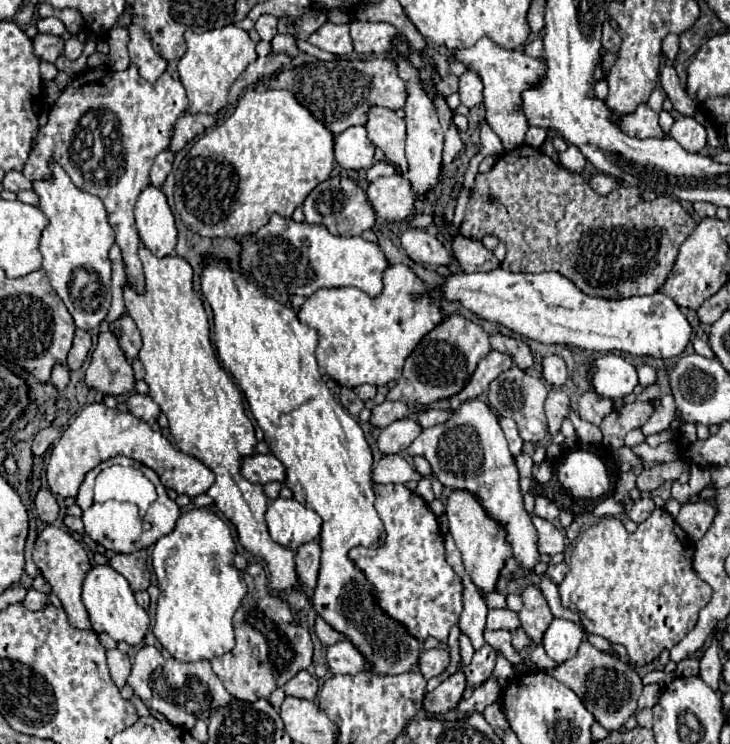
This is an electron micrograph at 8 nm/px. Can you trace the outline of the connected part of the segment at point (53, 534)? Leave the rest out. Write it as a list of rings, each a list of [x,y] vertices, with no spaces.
[[[48,525],[36,539],[34,563],[40,569],[40,573],[44,575],[44,579],[48,581],[48,585],[52,587],[52,593],[60,599],[60,603],[62,603],[66,615],[68,615],[70,625],[76,627],[76,629],[90,629],[88,611],[86,611],[86,607],[80,599],[84,571],[88,571],[88,567],[90,567],[90,559],[88,559],[84,547],[68,531]]]

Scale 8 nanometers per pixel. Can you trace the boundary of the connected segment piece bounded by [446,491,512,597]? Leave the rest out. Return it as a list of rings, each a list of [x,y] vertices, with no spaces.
[[[452,491],[446,501],[446,517],[450,525],[450,533],[456,541],[456,547],[462,553],[464,567],[468,575],[472,577],[474,585],[478,587],[480,595],[488,595],[496,589],[496,581],[500,575],[500,569],[504,563],[512,557],[512,547],[508,547],[502,527],[488,517],[488,513],[482,509],[482,505],[476,501],[476,497],[468,491]]]

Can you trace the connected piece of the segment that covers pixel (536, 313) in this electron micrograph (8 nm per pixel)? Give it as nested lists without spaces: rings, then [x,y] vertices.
[[[496,269],[490,273],[460,273],[450,275],[442,283],[442,295],[448,301],[460,301],[468,311],[476,313],[478,317],[484,317],[494,323],[502,323],[510,331],[546,343],[546,345],[568,345],[568,347],[580,347],[588,351],[622,351],[630,355],[652,355],[652,357],[678,357],[690,343],[692,325],[688,323],[686,315],[680,311],[680,307],[664,293],[656,291],[654,295],[634,295],[626,299],[604,299],[604,297],[592,297],[582,293],[570,279],[566,279],[560,273],[512,273],[504,269]]]

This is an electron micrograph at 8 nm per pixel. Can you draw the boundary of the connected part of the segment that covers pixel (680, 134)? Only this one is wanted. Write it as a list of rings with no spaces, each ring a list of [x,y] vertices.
[[[678,117],[670,129],[670,137],[688,153],[698,153],[706,147],[706,129],[694,117]]]

